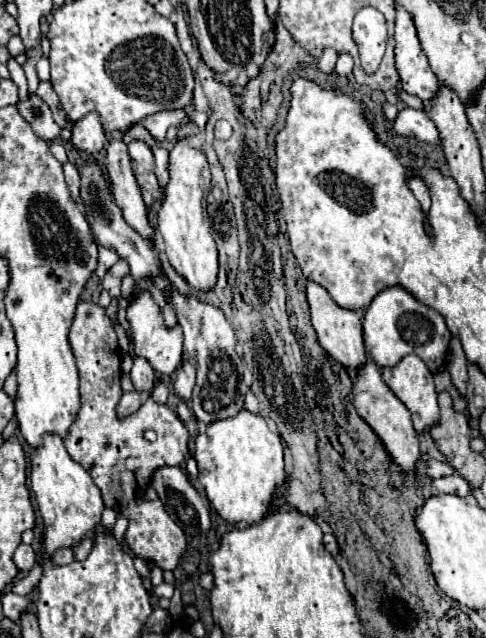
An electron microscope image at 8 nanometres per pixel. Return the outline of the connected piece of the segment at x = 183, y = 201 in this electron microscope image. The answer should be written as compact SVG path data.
M188 138L176 142L170 152L170 182L164 190L162 208L158 212L158 232L164 238L166 254L172 268L200 292L216 286L218 278L218 250L212 238L210 218L206 212L206 198L210 194L210 168L202 150L188 144Z

